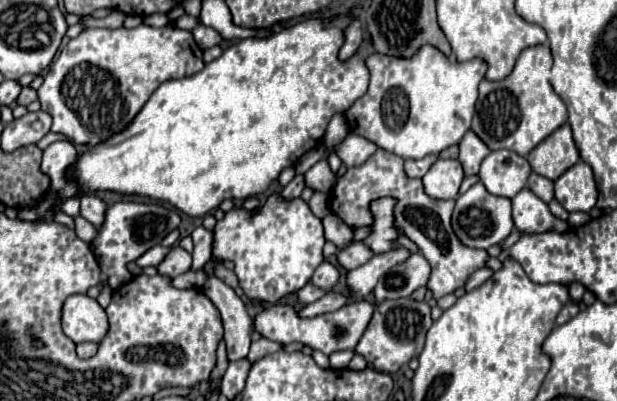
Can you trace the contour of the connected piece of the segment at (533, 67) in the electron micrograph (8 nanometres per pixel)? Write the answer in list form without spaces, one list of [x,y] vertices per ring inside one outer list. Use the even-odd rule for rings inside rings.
[[[541,43],[521,51],[509,77],[501,81],[481,81],[477,113],[471,129],[489,149],[511,149],[517,155],[527,155],[567,121],[567,107],[549,83],[551,65],[553,57],[549,43]]]

